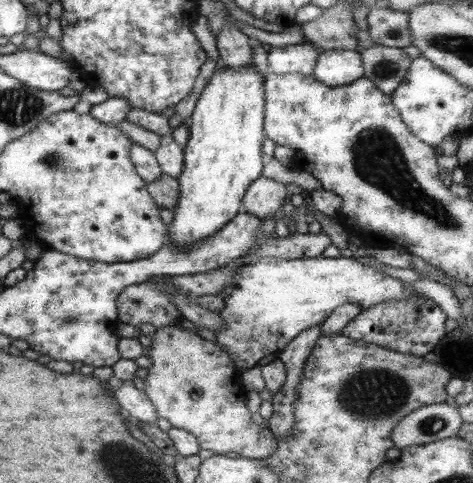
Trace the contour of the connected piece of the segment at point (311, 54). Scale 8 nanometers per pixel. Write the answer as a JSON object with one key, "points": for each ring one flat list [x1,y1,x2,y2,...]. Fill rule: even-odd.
{"points":[[310,42,271,47,267,52,268,69,276,74,298,73,310,76,315,69,320,49]]}

